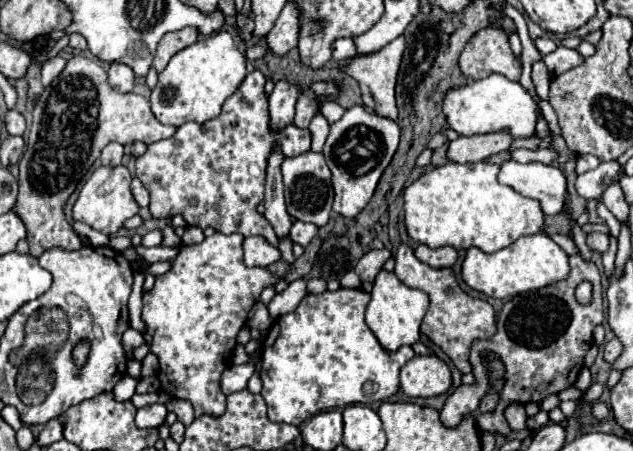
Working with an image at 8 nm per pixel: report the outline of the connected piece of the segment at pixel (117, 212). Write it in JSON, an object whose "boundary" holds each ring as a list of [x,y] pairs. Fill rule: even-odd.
{"boundary":[[[100,166],[78,194],[78,200],[74,204],[74,220],[88,224],[90,228],[106,236],[114,234],[118,228],[122,228],[122,224],[128,218],[138,214],[138,204],[134,202],[132,192],[130,192],[130,180],[132,178],[126,166],[116,166],[116,168]]]}

